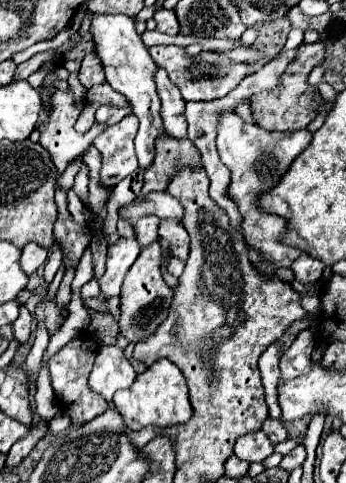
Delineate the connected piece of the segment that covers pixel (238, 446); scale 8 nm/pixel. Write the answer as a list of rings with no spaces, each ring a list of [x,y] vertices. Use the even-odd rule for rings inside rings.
[[[263,431],[245,433],[235,441],[235,455],[247,463],[261,463],[273,453],[273,443]]]

